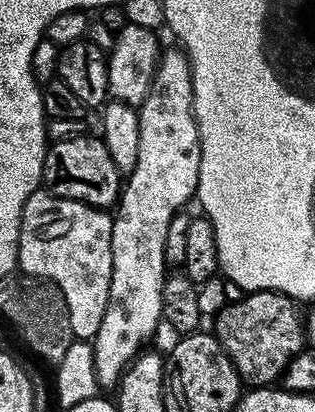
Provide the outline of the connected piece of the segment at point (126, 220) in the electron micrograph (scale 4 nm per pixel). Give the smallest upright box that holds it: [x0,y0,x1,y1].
[93,48,201,387]

